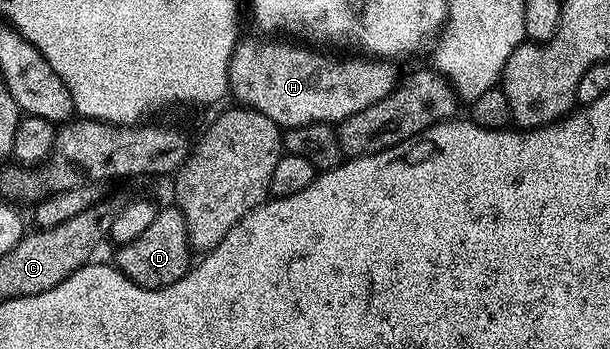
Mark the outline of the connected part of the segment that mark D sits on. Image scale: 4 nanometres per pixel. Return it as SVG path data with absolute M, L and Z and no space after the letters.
M170 204L167 210L159 209L156 220L148 224L141 236L136 236L136 240L128 240L128 244L118 246L115 251L112 262L118 271L128 276L128 280L149 290L163 290L168 284L176 284L176 280L183 278L192 265L186 221L181 210L174 204Z

